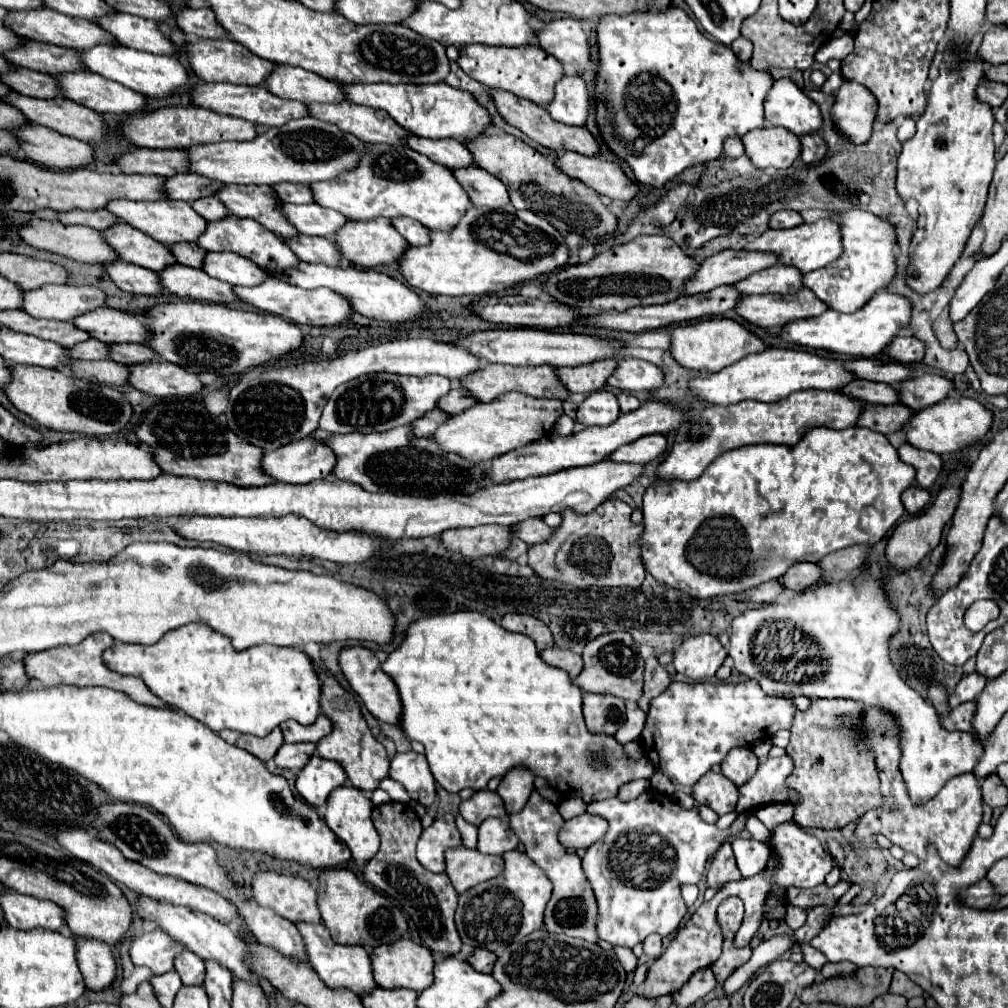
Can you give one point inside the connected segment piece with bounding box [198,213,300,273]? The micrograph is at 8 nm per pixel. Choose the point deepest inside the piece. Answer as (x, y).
(246, 237)

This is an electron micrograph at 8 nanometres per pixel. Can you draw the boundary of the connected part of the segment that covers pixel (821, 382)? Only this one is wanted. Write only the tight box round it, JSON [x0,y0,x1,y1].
[690,347,856,405]

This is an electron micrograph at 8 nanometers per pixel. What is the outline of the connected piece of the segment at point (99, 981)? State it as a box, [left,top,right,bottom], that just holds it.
[76,937,116,991]

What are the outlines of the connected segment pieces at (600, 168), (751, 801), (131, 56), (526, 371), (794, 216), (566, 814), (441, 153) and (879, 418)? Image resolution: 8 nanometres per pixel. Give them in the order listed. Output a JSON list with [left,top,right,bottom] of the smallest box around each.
[[556,151,640,201],[736,755,800,813],[80,45,190,97],[462,365,570,403],[770,211,804,229],[558,797,588,819],[406,137,474,169],[858,403,914,435]]

